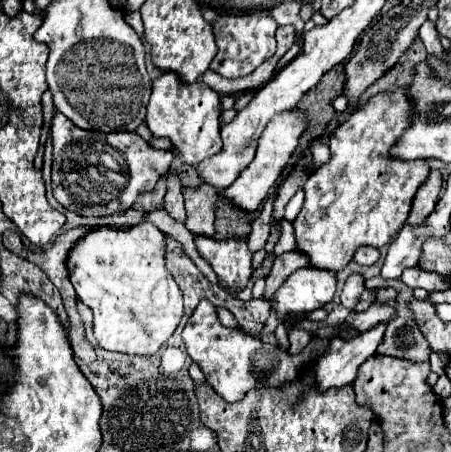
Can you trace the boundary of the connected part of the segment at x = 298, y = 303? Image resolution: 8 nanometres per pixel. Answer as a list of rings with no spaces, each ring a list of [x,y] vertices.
[[[302,268],[294,272],[284,286],[274,294],[270,306],[280,312],[312,312],[322,308],[334,298],[336,292],[336,274],[328,270]]]

